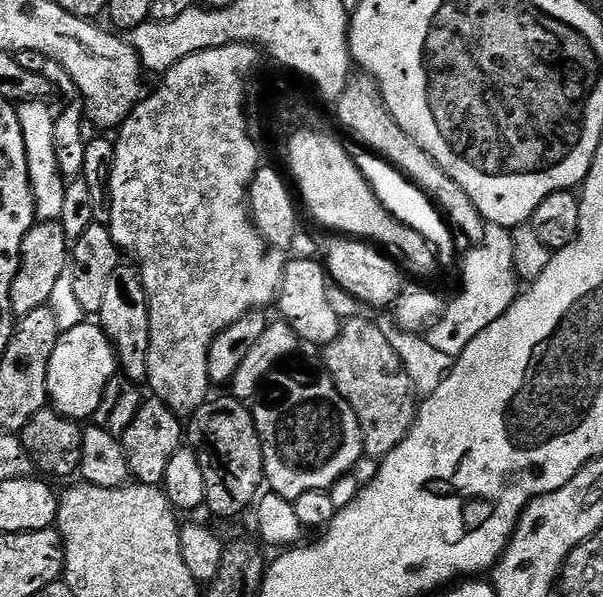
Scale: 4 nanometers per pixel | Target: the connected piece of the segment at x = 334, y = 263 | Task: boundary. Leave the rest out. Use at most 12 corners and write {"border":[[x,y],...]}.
{"border":[[349,235],[326,236],[329,280],[366,307],[404,293],[399,262]]}

